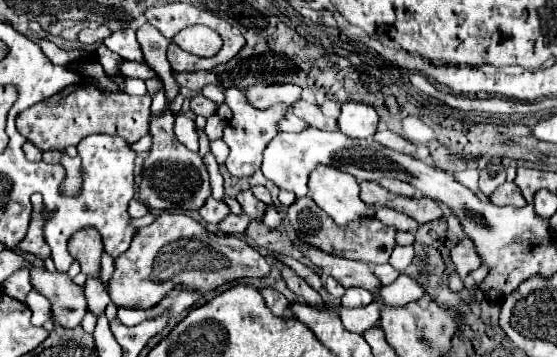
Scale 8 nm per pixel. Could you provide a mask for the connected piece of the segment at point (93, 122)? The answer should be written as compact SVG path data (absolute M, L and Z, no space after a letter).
M75 84L53 94L45 102L23 110L17 116L17 130L39 150L65 150L67 146L77 146L89 134L121 134L129 144L149 134L151 116L151 96L129 96L115 92L103 96L91 84Z

